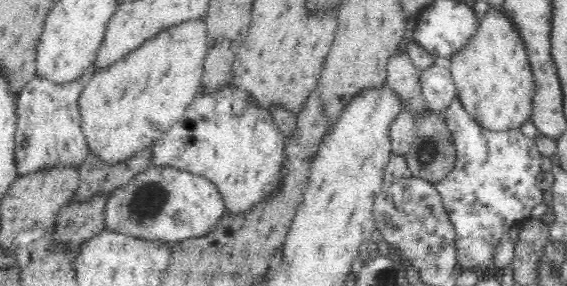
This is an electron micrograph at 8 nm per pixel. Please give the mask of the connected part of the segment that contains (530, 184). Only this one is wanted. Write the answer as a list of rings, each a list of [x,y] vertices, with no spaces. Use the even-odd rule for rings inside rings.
[[[455,98],[445,110],[445,125],[451,131],[456,168],[434,183],[456,236],[457,262],[464,268],[491,266],[502,235],[517,220],[531,218],[531,210],[543,202],[537,186],[542,155],[521,129],[487,130]]]

